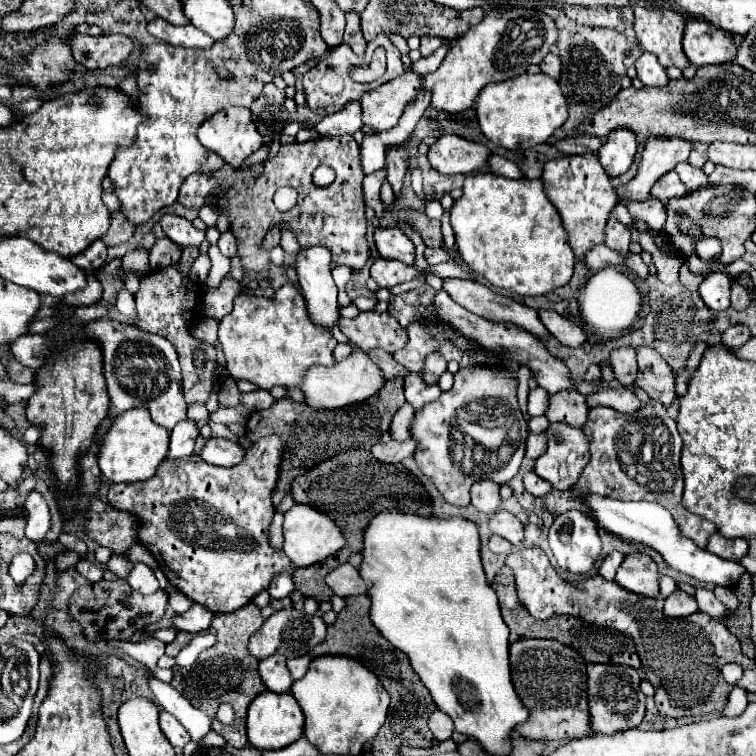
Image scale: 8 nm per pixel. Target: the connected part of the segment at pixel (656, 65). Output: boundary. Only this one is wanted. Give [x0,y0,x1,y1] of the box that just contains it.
[637,53,671,87]

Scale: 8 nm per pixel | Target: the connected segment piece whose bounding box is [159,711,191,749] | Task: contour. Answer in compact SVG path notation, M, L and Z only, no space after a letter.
M161 711L161 717L159 717L159 723L161 723L161 729L165 733L165 737L169 739L169 743L175 747L175 749L183 749L191 737L187 735L187 729L167 711Z

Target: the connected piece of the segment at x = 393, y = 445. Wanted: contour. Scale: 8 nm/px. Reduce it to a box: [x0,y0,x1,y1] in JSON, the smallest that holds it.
[371,441,417,463]

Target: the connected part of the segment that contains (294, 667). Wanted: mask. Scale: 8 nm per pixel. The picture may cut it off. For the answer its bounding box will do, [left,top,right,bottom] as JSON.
[287,655,311,679]

